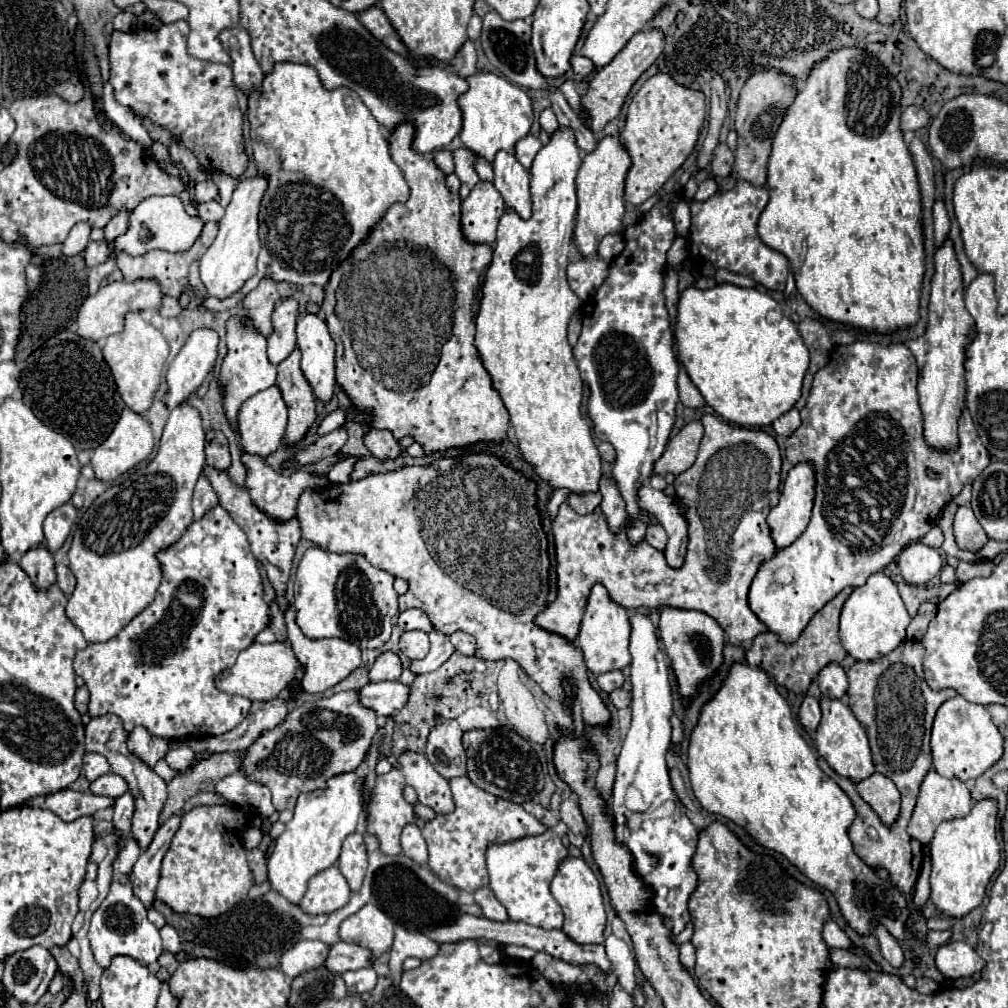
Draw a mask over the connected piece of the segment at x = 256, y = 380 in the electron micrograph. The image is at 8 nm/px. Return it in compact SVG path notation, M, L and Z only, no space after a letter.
M230 318L226 324L226 342L228 342L228 356L222 362L220 368L220 382L226 388L226 396L224 396L224 410L232 422L232 428L236 430L236 414L238 408L242 406L242 402L250 396L254 396L256 392L260 392L262 388L270 388L276 384L276 366L268 360L266 356L266 338L260 336L258 332L254 332L252 328L246 328L242 324L242 320L238 318Z

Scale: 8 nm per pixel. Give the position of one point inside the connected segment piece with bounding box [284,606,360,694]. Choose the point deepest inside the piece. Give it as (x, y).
(327, 661)

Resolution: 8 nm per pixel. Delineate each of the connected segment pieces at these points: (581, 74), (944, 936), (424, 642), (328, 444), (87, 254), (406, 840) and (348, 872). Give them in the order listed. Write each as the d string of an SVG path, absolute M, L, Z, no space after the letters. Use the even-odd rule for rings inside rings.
M574 54L572 60L570 60L570 64L572 64L572 72L574 72L578 78L588 78L588 76L594 72L594 68L596 68L590 58L584 58L584 56L580 56L580 54Z
M944 930L944 932L928 932L928 944L930 946L942 946L942 944L946 944L948 940L950 940L950 936L952 936L952 932L950 930Z
M422 630L404 632L400 638L400 650L410 660L420 660L428 654L428 634Z
M342 426L342 428L338 428L338 430L334 430L334 432L326 434L326 436L322 436L310 448L300 450L292 458L292 462L296 462L296 464L312 464L312 462L318 462L318 460L322 460L326 456L334 456L334 454L338 454L342 450L342 446L346 444L346 438L348 438L348 430Z
M90 242L84 250L84 260L86 260L86 266L92 268L92 266L98 266L102 262L106 262L110 254L110 248L106 242Z
M408 824L404 830L402 830L402 852L412 858L414 862L420 862L422 866L426 864L428 860L428 848L426 848L426 842L420 834L420 828L416 824Z
M354 832L344 840L342 854L338 858L338 868L344 874L352 892L360 890L364 874L366 874L366 866L368 866L368 856L364 848L364 838L362 834Z

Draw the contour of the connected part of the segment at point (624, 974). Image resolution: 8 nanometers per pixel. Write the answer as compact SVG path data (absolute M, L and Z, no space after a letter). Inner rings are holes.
M612 934L606 938L604 946L606 946L606 954L612 962L612 972L614 972L616 980L622 984L622 988L628 994L632 994L636 988L636 974L634 974L636 962L634 962L634 956L630 952L630 946Z

